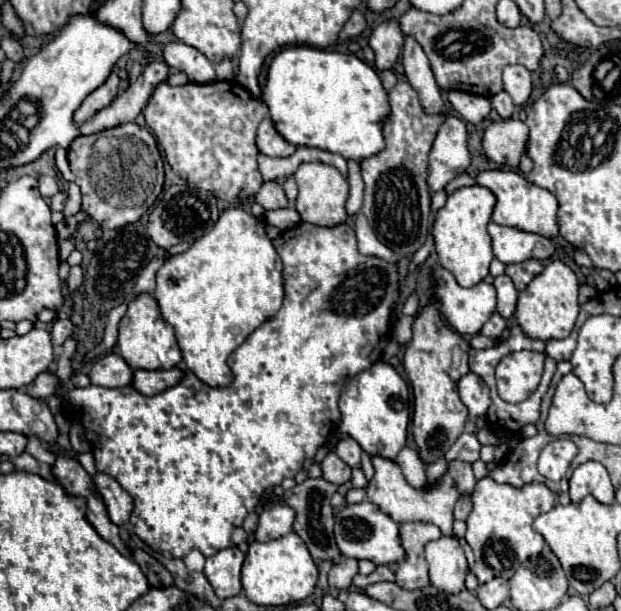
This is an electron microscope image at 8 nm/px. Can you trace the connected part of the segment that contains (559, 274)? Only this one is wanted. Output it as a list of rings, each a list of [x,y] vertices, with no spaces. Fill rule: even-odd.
[[[552,261],[544,267],[544,271],[532,279],[532,283],[518,295],[516,321],[520,329],[530,339],[550,341],[564,339],[570,335],[578,317],[578,279],[574,271],[562,261]]]

